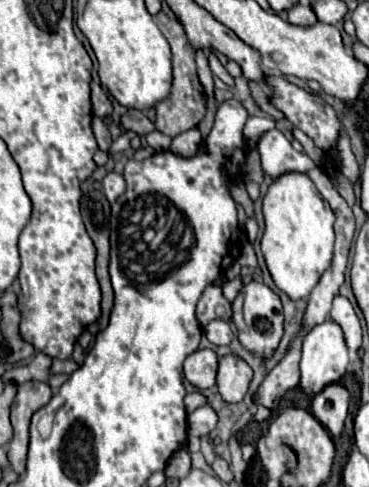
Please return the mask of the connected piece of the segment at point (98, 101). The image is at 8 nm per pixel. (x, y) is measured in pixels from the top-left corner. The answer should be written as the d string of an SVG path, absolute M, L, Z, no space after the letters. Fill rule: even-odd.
M96 80L92 82L92 112L94 116L100 116L100 118L106 118L112 114L112 102L108 100L108 96L104 94L104 90Z

